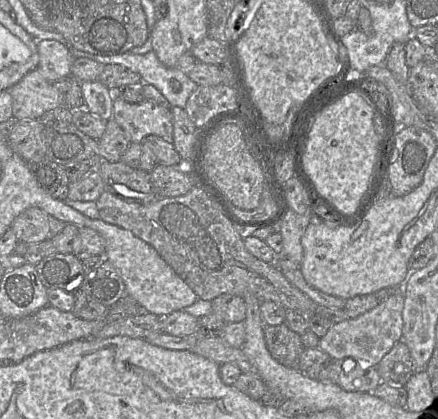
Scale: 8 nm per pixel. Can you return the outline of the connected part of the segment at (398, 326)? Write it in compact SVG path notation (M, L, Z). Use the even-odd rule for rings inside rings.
M402 293L391 295L375 308L359 316L334 323L320 338L318 347L332 359L352 357L367 365L378 365L392 347L402 339L404 296Z

